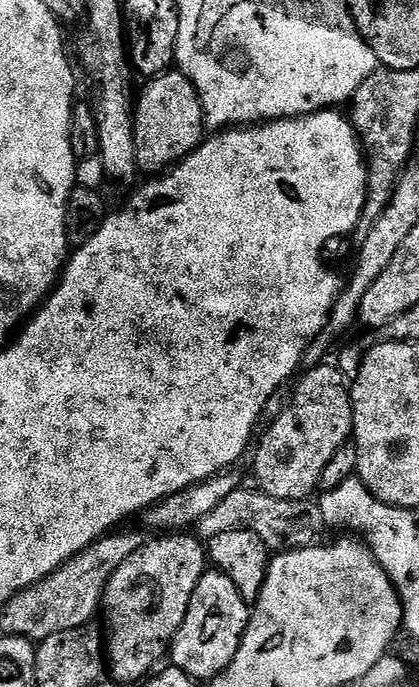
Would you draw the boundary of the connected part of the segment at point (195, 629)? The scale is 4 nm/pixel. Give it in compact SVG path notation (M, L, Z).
M209 570L198 582L194 598L190 598L190 610L180 628L179 639L188 643L192 656L200 664L211 670L223 670L238 654L248 624L252 620L253 609L244 601L240 588L224 572Z

